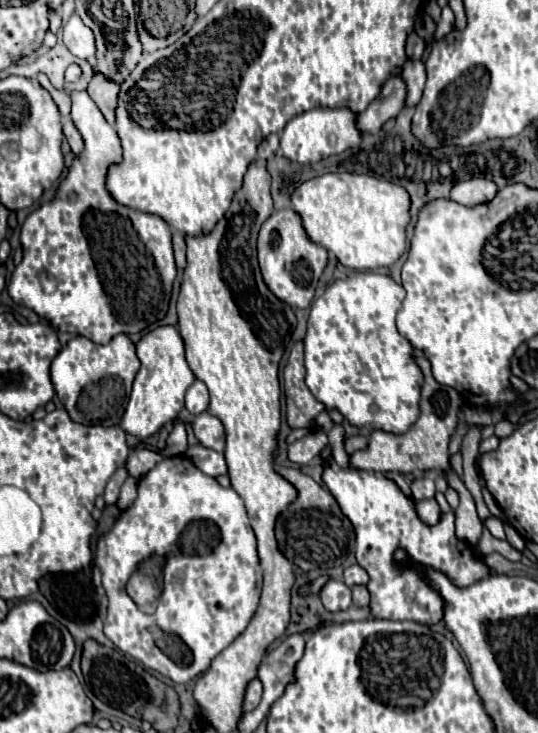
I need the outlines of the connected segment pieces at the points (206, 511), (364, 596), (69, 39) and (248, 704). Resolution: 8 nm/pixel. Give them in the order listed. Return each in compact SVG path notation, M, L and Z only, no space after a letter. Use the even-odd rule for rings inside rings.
M181 454L161 460L139 480L135 502L119 514L109 532L99 536L95 546L95 566L101 570L103 588L109 598L107 620L103 626L105 636L123 654L175 684L187 684L209 670L213 658L247 628L261 592L257 542L249 526L243 500L233 488L223 488L215 478L203 474L187 456ZM191 520L195 520L195 528L203 524L203 542L217 544L219 540L219 544L205 556L183 556L177 548L183 528L187 524L193 528ZM151 554L169 556L163 572L163 594L158 614L139 610L125 590L134 566ZM151 628L183 638L193 652L193 662L189 666L177 666L159 650Z
M353 586L353 606L369 606L369 592L365 586Z
M73 14L63 26L63 42L77 58L89 60L95 56L95 34L77 14Z
M253 678L253 680L249 682L249 686L247 686L247 690L245 690L243 710L245 710L245 712L253 710L253 708L259 704L259 700L261 700L261 694L263 694L263 686L261 686L259 678Z

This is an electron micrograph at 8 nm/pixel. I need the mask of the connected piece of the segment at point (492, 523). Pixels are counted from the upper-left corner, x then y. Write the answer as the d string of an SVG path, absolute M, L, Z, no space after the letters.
M489 516L489 518L485 520L485 526L489 528L489 532L491 532L495 538L505 538L505 532L503 532L503 522L501 522L499 518Z

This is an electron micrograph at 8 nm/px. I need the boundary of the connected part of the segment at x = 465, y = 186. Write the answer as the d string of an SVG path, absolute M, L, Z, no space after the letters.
M471 178L463 182L455 182L451 188L451 200L465 204L465 206L475 206L479 202L487 202L495 196L495 182L487 178Z

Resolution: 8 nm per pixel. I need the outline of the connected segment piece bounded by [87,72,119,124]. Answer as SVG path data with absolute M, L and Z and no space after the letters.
M97 72L97 74L93 74L93 78L91 78L89 86L87 86L87 92L95 100L99 110L103 112L105 120L109 124L115 124L115 102L117 102L119 84Z

